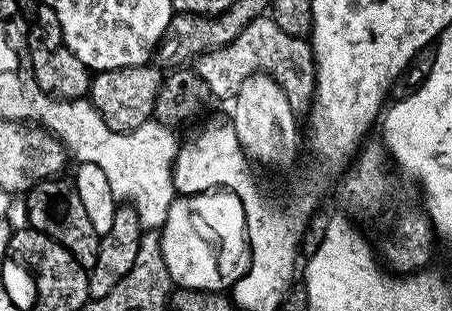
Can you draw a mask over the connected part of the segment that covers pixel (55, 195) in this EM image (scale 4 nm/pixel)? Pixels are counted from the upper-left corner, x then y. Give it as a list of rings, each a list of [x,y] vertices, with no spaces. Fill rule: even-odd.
[[[60,175],[47,177],[45,181],[39,181],[35,187],[28,190],[26,194],[26,200],[28,200],[27,224],[42,235],[54,239],[54,243],[66,247],[66,251],[70,251],[70,255],[74,255],[77,263],[84,270],[90,271],[98,259],[102,235],[98,231],[94,231],[94,226],[86,215],[82,198],[78,196],[75,184],[71,180],[63,181],[64,179]]]

